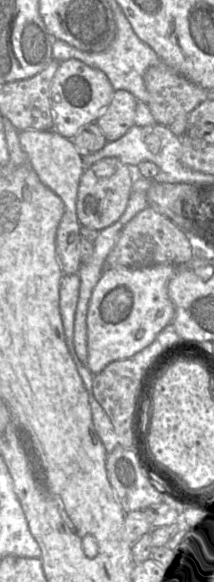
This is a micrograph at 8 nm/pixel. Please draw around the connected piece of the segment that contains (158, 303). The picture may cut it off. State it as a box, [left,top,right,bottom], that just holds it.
[87,266,177,374]

